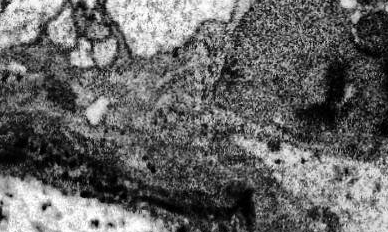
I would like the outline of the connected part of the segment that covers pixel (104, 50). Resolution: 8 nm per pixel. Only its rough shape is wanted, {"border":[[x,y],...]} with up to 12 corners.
{"border":[[117,38],[93,40],[97,68],[107,68],[117,56]]}

